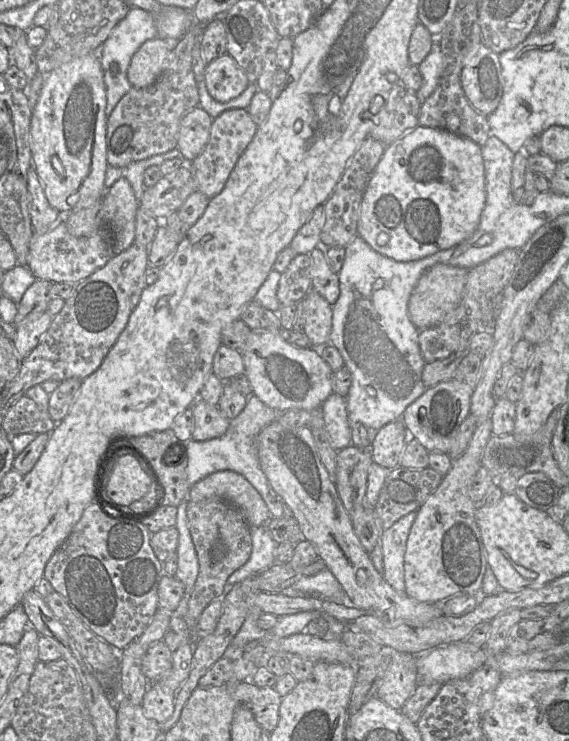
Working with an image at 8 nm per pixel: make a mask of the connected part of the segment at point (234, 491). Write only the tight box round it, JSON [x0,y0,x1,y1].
[188,470,271,528]

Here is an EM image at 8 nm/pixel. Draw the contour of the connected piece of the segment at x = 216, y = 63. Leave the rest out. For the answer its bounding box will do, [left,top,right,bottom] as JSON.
[204,53,249,103]

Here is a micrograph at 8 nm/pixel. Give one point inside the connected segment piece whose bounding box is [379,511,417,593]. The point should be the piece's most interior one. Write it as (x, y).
(393, 540)

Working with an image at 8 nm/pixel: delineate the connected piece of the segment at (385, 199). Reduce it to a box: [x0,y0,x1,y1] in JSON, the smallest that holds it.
[357,127,486,262]

